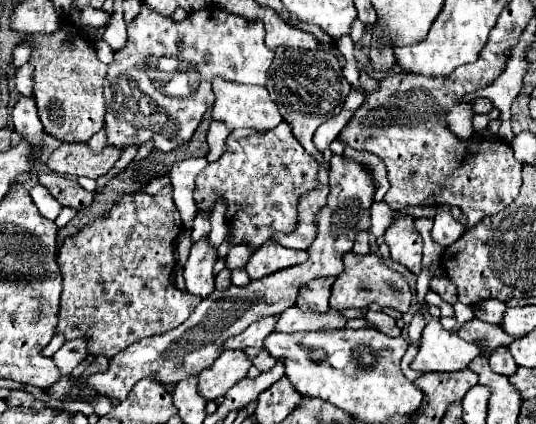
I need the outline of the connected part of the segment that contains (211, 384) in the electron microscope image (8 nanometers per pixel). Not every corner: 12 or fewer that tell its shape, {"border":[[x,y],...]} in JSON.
{"border":[[223,351],[199,373],[199,395],[223,397],[247,377],[245,351]]}

